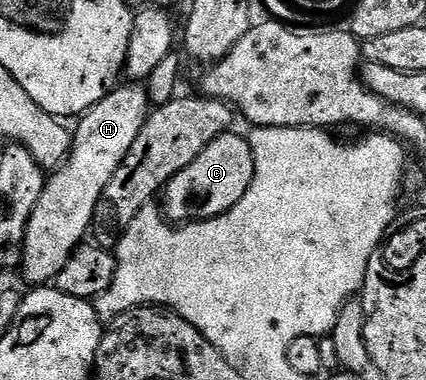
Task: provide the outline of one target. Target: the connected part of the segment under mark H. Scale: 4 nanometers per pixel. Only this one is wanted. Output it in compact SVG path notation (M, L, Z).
M122 83L82 114L78 130L75 128L72 133L70 156L47 176L44 191L28 219L20 273L31 281L31 286L49 286L75 249L87 240L104 187L116 175L116 167L136 143L136 135L140 135L140 127L151 112L145 84Z

